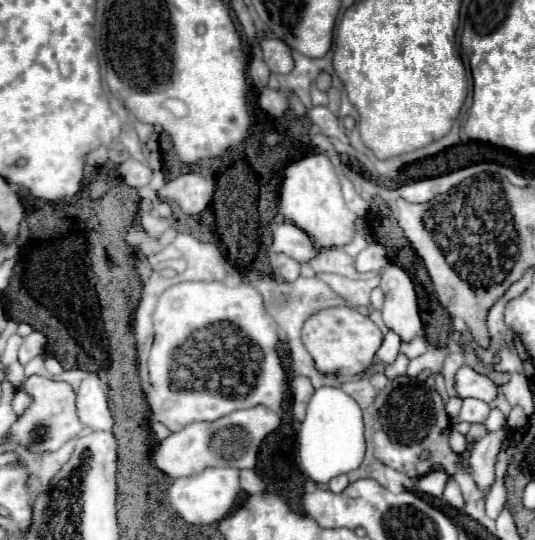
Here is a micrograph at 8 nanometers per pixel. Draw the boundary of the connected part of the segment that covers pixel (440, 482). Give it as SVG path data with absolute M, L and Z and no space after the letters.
M431 471L431 473L427 473L425 477L421 477L417 481L417 489L423 491L423 493L427 493L427 495L441 497L447 479L449 479L449 475L445 471Z

